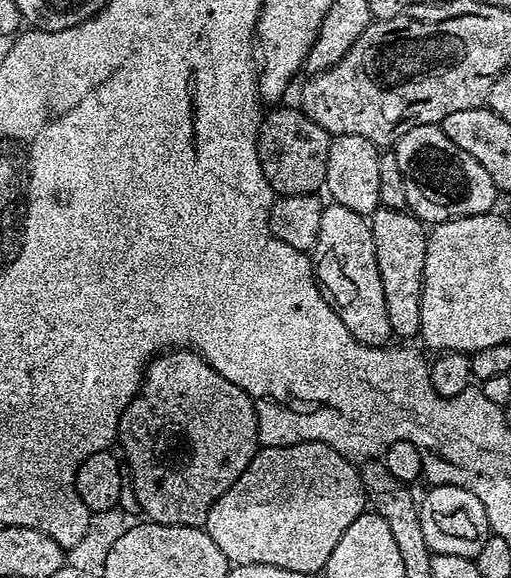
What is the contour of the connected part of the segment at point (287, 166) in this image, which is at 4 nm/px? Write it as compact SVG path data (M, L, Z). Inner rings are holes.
M283 106L272 108L275 110L271 112L268 110L262 116L260 127L257 129L256 153L259 155L263 175L266 176L267 183L273 189L274 194L278 196L316 194L325 183L331 135L312 121L300 108L291 109Z

